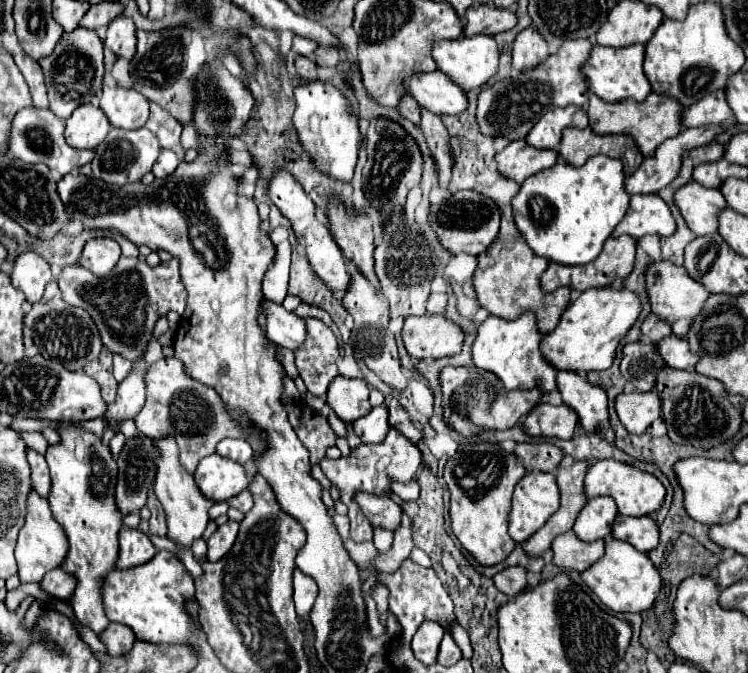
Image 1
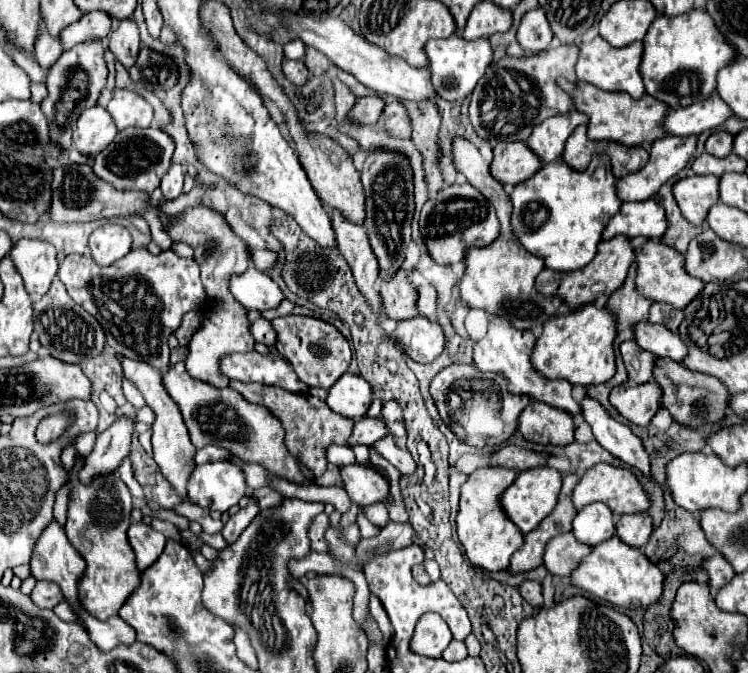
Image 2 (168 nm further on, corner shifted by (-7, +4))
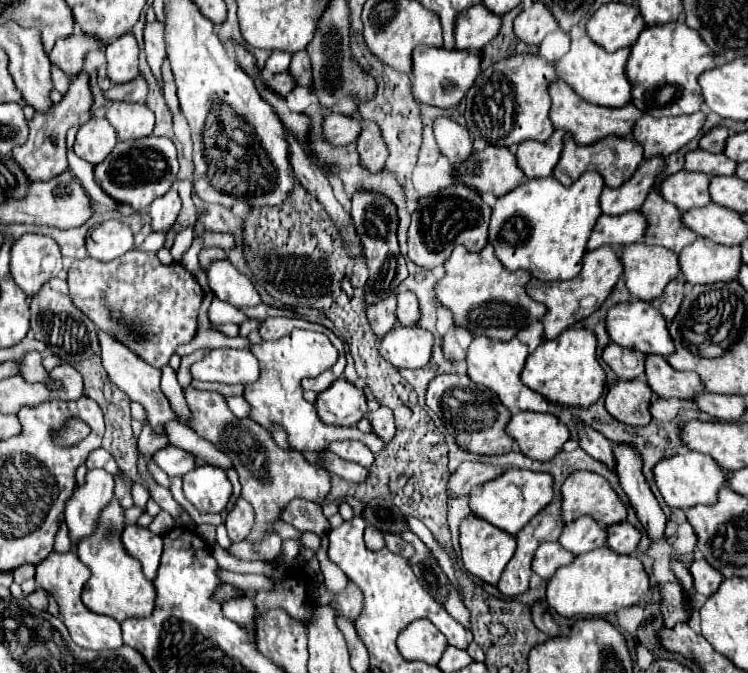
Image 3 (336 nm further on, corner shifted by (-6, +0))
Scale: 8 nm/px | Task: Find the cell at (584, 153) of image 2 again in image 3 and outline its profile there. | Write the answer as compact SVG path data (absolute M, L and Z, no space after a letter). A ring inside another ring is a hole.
M568 135L562 139L564 147L560 153L560 161L554 169L554 177L564 185L572 185L584 171L598 171L604 177L604 185L606 187L620 187L640 165L642 157L642 145L638 145L638 141L634 141L632 137L604 137L598 143L592 145L576 145L572 139L568 139Z

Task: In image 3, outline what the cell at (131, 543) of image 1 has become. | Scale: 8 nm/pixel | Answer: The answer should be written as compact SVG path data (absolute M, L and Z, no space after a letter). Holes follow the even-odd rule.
M126 525L126 529L122 531L122 545L130 557L142 563L146 579L152 581L160 565L162 537L154 535L152 531L140 525Z

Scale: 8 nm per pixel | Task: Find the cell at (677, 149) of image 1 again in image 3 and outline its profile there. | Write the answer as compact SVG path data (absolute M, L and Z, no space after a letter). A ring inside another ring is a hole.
M648 159L622 187L604 187L600 195L600 209L604 215L622 215L642 207L648 191L654 185L654 177L664 169L664 159Z

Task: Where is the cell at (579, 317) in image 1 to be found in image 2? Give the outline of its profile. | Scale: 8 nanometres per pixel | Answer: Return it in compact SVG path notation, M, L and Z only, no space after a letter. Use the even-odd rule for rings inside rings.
M589 303L543 325L543 333L535 343L531 363L547 379L567 379L571 385L605 383L615 375L613 339L617 337L617 315L607 307Z

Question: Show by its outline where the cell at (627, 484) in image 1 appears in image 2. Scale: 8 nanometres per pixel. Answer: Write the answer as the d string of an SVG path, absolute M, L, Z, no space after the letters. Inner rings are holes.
M599 463L599 465L591 467L581 477L581 481L577 483L577 487L573 491L573 505L577 509L583 509L585 505L595 503L595 501L607 503L611 507L611 511L617 513L617 515L623 515L623 513L639 513L639 511L645 513L651 507L651 499L649 499L647 491L643 489L641 481L629 469L613 467L613 465L607 465L607 463Z

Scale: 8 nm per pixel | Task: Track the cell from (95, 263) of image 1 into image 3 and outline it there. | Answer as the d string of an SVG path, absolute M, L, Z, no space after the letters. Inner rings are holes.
M116 219L94 225L86 235L86 249L98 261L112 261L134 247L132 231Z

